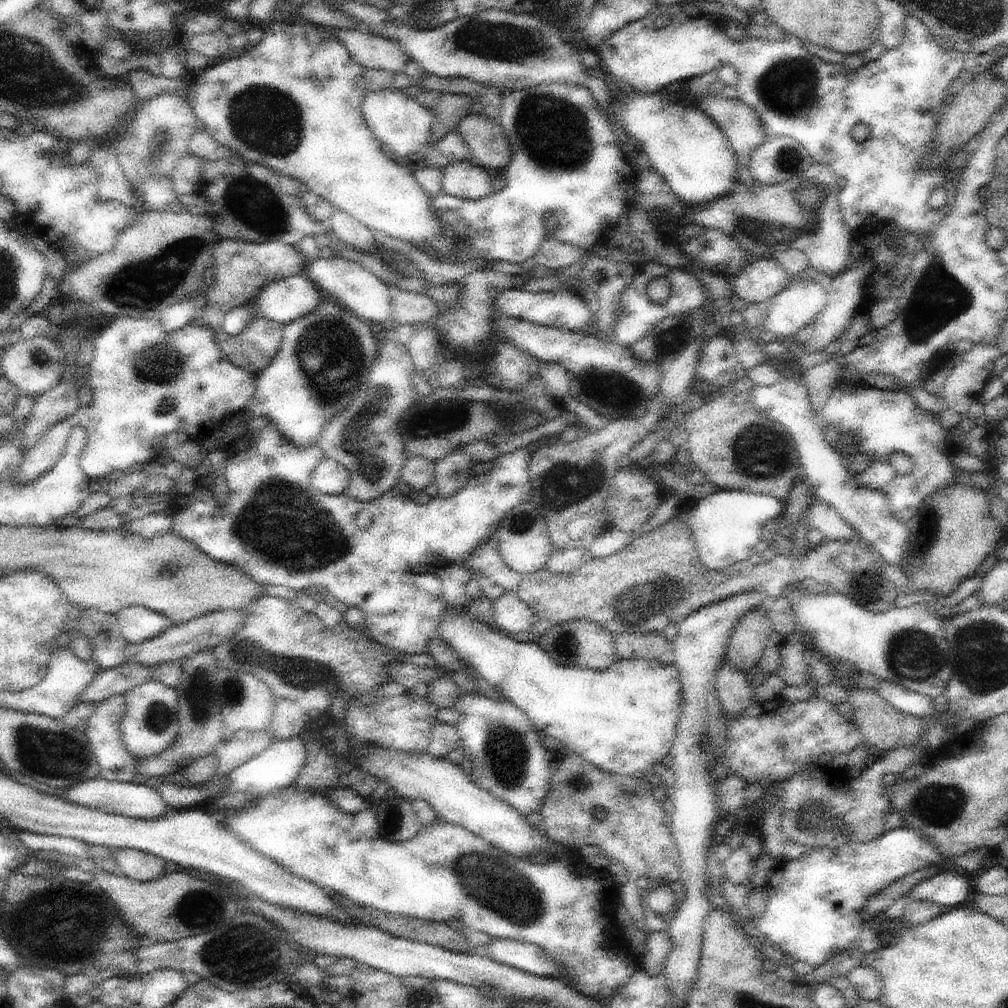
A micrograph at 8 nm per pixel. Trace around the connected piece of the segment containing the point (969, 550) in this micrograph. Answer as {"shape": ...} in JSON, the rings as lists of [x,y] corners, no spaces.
{"shape":[[[956,483],[950,487],[938,489],[932,499],[926,501],[914,513],[914,516],[906,523],[910,534],[908,552],[897,566],[910,578],[914,590],[928,590],[936,594],[937,600],[945,599],[956,592],[965,580],[975,575],[976,570],[982,566],[1002,538],[1003,528],[990,515],[989,506],[989,498],[982,492],[982,489]]]}

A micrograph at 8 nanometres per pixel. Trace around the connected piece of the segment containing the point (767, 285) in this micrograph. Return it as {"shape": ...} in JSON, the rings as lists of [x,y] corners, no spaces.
{"shape":[[[763,259],[740,270],[737,295],[740,305],[767,302],[790,282],[790,274],[776,259]]]}

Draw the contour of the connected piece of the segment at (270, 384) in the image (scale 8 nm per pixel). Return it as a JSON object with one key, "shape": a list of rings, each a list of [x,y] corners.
{"shape":[[[326,297],[326,302],[312,314],[284,327],[280,350],[272,364],[258,375],[255,395],[242,414],[252,412],[252,416],[264,416],[281,430],[289,443],[300,448],[309,447],[318,442],[324,425],[354,402],[359,390],[366,386],[379,346],[370,332],[368,321],[358,318],[351,310]]]}

